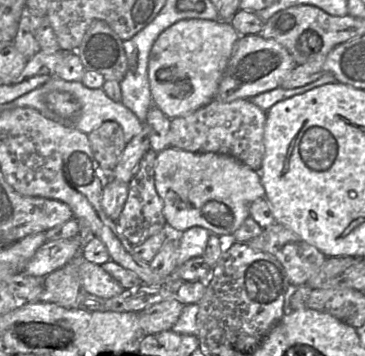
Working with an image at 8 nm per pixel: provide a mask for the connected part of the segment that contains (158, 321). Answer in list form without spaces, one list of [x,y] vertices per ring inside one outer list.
[[[172,297],[138,312],[143,336],[171,330],[178,321],[184,306],[177,297]]]

